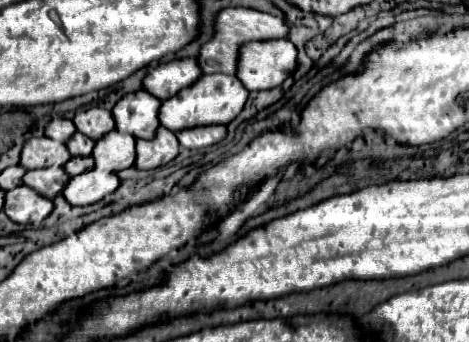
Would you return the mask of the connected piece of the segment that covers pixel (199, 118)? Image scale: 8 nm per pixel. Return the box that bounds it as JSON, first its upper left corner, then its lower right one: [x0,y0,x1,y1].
[158,75,248,131]

